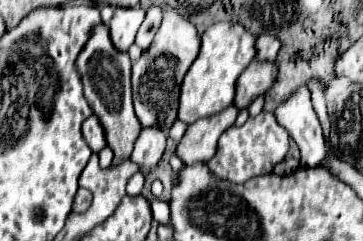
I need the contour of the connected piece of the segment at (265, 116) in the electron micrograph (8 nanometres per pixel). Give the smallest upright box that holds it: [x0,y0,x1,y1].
[208,112,288,184]

